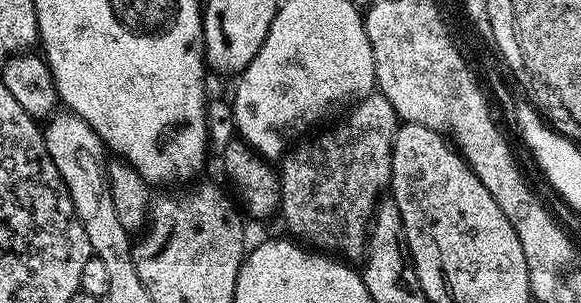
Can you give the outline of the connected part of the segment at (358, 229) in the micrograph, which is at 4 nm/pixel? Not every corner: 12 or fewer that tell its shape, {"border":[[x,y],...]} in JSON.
{"border":[[379,91],[280,158],[294,238],[357,263],[399,118]]}

